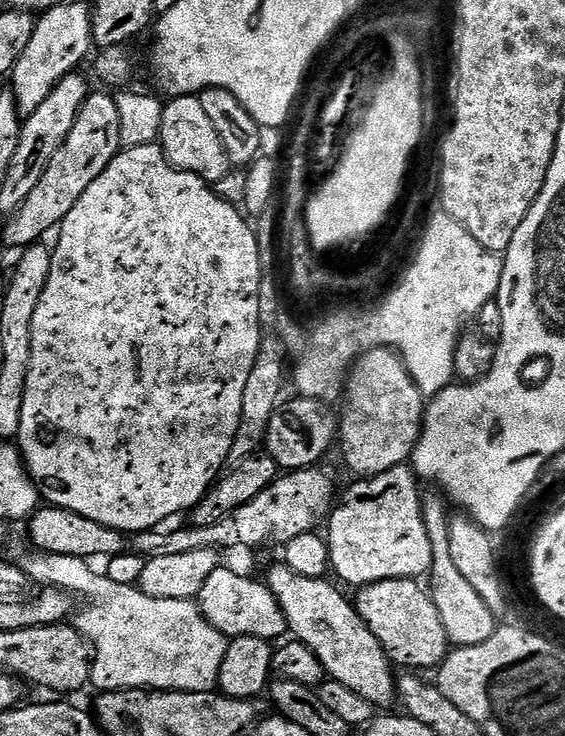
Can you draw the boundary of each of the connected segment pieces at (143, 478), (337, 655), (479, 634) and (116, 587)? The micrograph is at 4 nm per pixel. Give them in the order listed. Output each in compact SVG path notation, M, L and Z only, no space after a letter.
M154 143L143 144L137 148L124 148L117 152L115 158L110 162L110 166L106 166L106 170L102 170L102 174L98 174L98 178L94 178L94 182L90 182L90 186L86 186L86 194L82 194L82 198L78 198L78 202L74 202L74 210L70 210L70 214L66 214L66 218L58 229L58 235L60 237L57 238L56 244L54 243L52 248L50 278L46 282L46 290L42 290L42 302L38 302L38 310L34 310L34 322L32 323L30 370L26 374L26 398L22 398L22 426L18 437L18 447L21 456L24 457L24 466L28 469L29 476L35 480L41 497L49 505L73 511L74 514L82 515L83 518L88 518L104 527L113 528L114 531L125 534L159 529L163 525L160 524L163 520L178 515L183 508L191 510L196 507L199 500L208 493L209 488L221 475L222 469L225 467L224 459L229 459L232 443L236 441L236 431L240 425L240 415L242 414L242 393L246 391L246 381L250 379L250 370L254 370L254 362L260 353L262 339L259 320L259 250L253 225L245 219L237 205L222 202L218 198L215 187L210 186L208 181L168 163L167 158L164 157L164 149L160 147L159 143Z
M284 562L278 563L266 577L269 590L282 606L288 619L288 631L297 640L301 640L314 654L318 654L318 662L322 662L325 673L331 679L342 682L342 686L350 686L354 694L362 694L366 702L377 709L388 710L391 704L397 703L397 677L392 676L394 665L388 654L374 638L370 626L358 614L355 603L348 600L335 588L335 583L327 584L327 579L311 580L296 574Z
M427 485L421 493L423 506L423 521L426 522L426 532L429 535L431 570L429 572L428 585L432 601L438 607L439 617L442 618L443 629L446 630L449 643L455 647L466 645L481 645L482 642L493 636L498 627L495 613L492 613L482 598L474 591L474 586L462 577L455 569L454 558L450 551L450 515L446 497L436 485Z
M33 551L33 556L28 556L22 560L24 573L37 585L47 586L49 588L64 588L67 592L75 594L77 597L85 596L92 605L75 613L74 626L88 641L92 653L92 678L91 687L100 692L113 692L119 688L150 688L153 690L167 690L170 692L210 692L217 687L220 679L220 671L222 670L222 658L226 658L226 650L228 649L229 637L223 636L218 630L214 630L214 626L210 626L210 622L206 622L206 618L200 613L200 605L196 600L179 600L178 598L150 598L146 594L142 594L131 584L119 584L114 582L103 571L95 572L91 568L92 564L82 557L66 557L55 556L53 553Z

